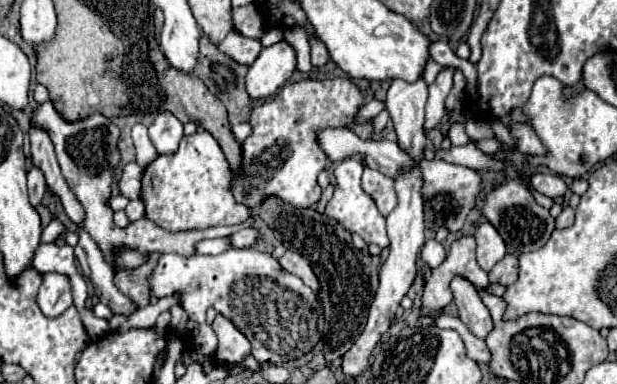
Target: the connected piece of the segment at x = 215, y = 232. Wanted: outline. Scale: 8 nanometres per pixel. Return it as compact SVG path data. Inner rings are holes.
M53 103L39 105L31 123L49 133L49 137L55 145L55 151L57 151L57 161L59 161L61 173L63 173L69 189L73 191L75 199L85 209L83 227L97 241L97 245L101 247L101 251L109 263L113 257L113 253L111 253L113 245L129 245L129 247L137 247L137 249L147 251L147 253L157 251L157 253L193 255L195 253L193 245L197 241L225 237L225 235L231 235L231 233L239 231L241 227L249 225L249 221L245 221L245 223L235 225L235 227L209 227L209 229L191 229L191 231L171 233L171 231L165 231L143 217L125 228L115 227L113 209L109 207L109 197L111 197L111 187L113 187L113 175L115 175L115 169L119 167L119 161L121 161L121 153L117 149L117 143L121 139L121 131L117 129L117 125L111 119L105 119L105 115L97 115L97 113L89 115L89 119L79 119L77 123L69 123L67 119L61 119L61 115L57 115L57 109L53 107Z

